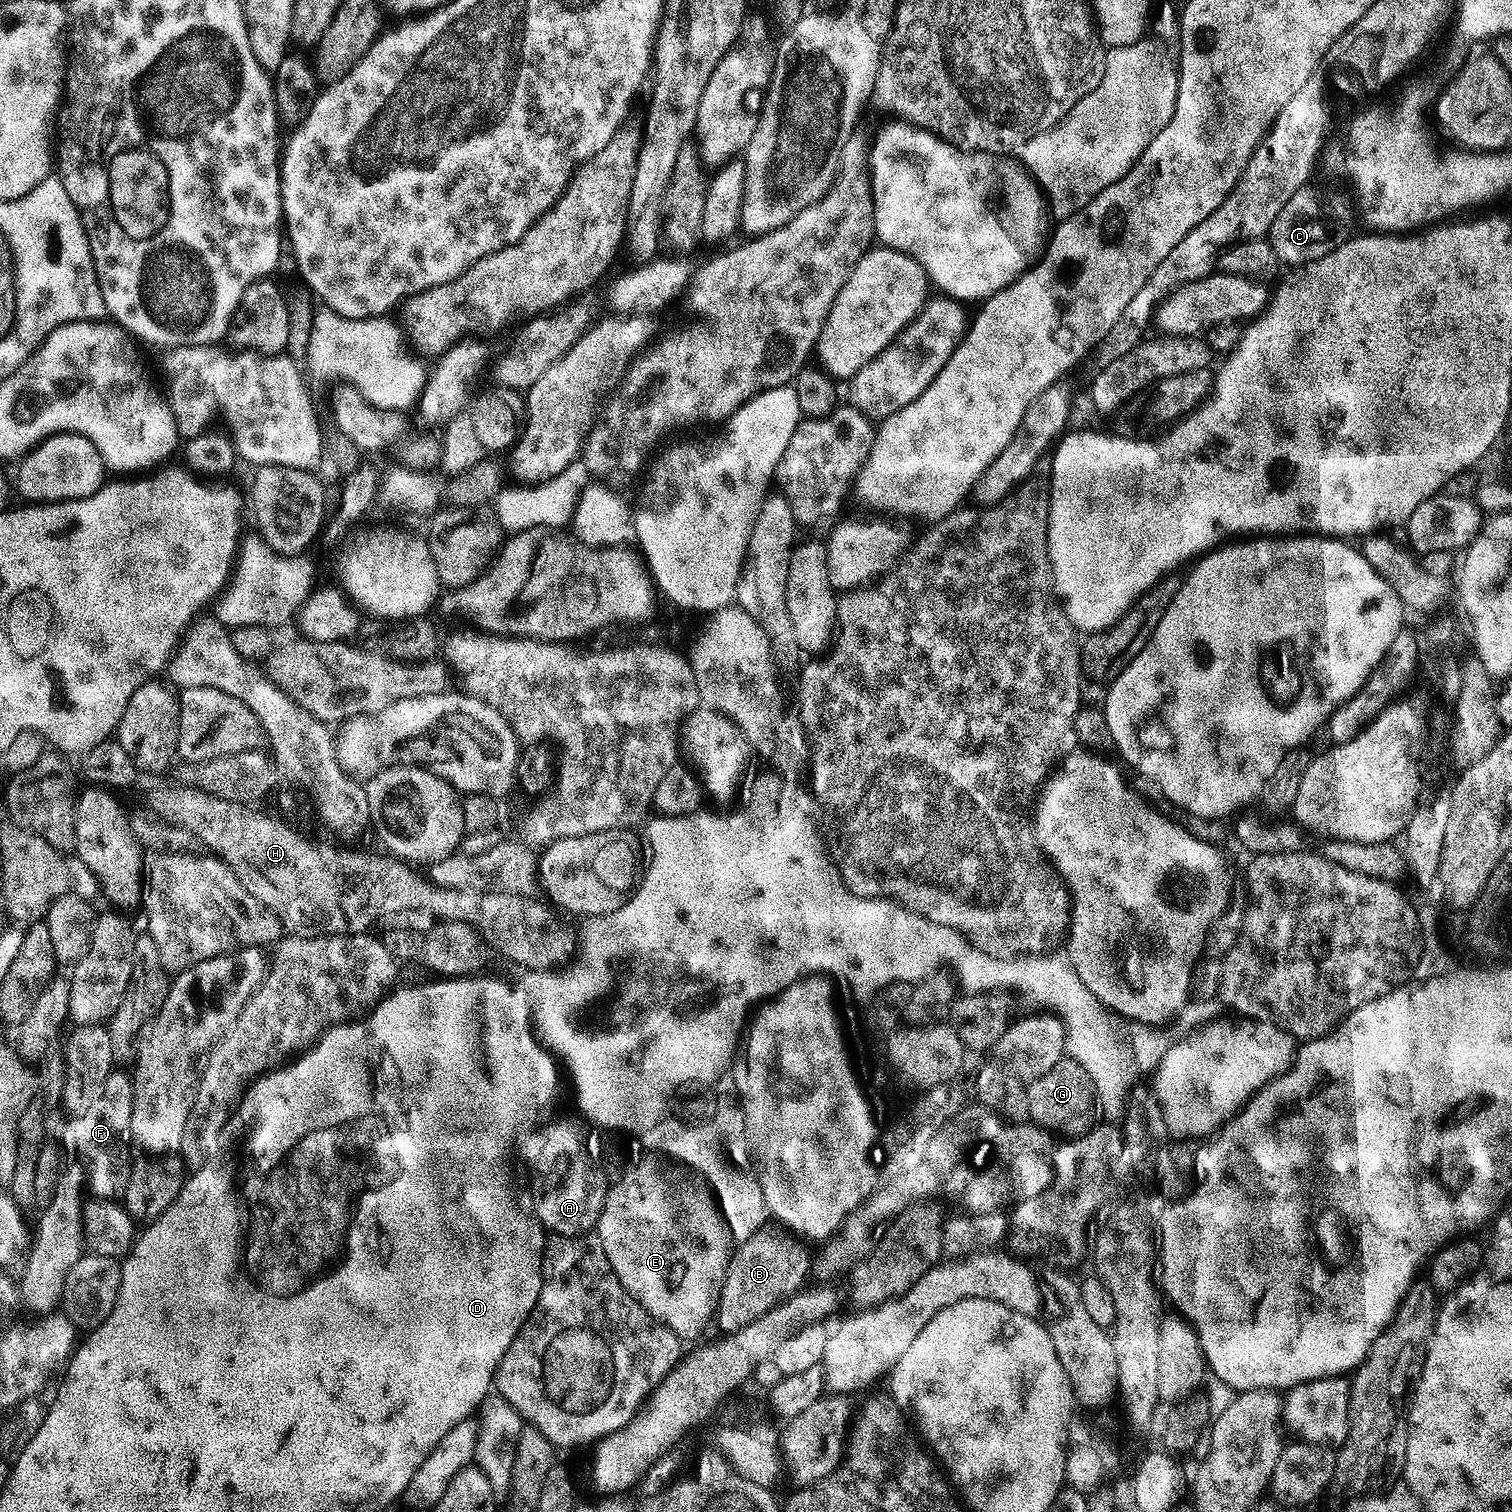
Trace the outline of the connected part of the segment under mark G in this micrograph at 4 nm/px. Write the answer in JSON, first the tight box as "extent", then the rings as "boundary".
{"extent":[1026,1058,1098,1138],"boundary":[[[1065,1058],[1054,1066],[1054,1070],[1049,1070],[1042,1074],[1042,1078],[1028,1080],[1026,1084],[1028,1093],[1026,1102],[1028,1103],[1028,1120],[1031,1123],[1040,1125],[1049,1133],[1066,1132],[1070,1138],[1083,1136],[1089,1128],[1093,1127],[1094,1119],[1092,1115],[1098,1112],[1098,1101],[1096,1099],[1096,1087],[1082,1070],[1082,1066],[1077,1060]]]}

